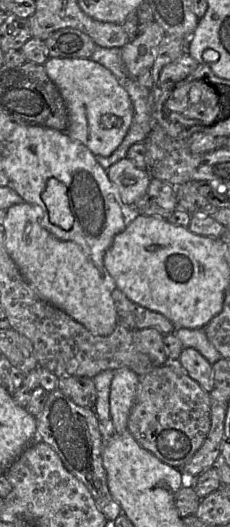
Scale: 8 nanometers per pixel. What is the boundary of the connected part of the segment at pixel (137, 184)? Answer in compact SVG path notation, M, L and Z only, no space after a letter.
M122 158L112 164L107 170L109 180L116 186L120 201L123 204L133 204L141 198L148 189L150 176L127 158Z

